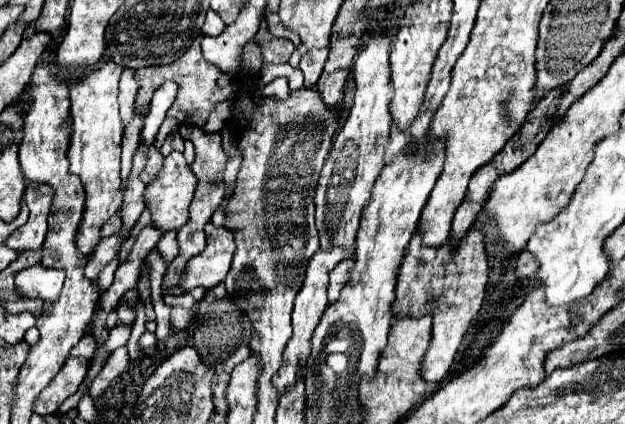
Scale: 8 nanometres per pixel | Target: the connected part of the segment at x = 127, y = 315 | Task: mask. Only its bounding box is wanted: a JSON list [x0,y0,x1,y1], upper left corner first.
[116,297,136,325]

